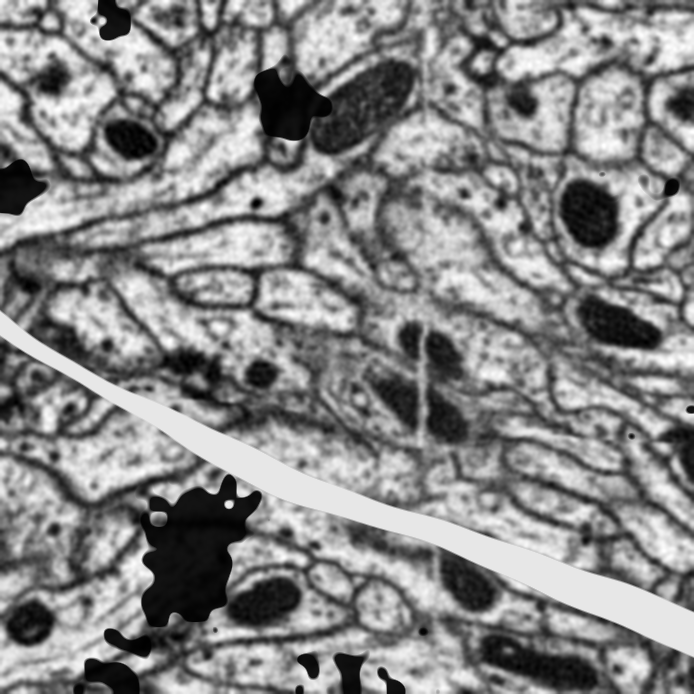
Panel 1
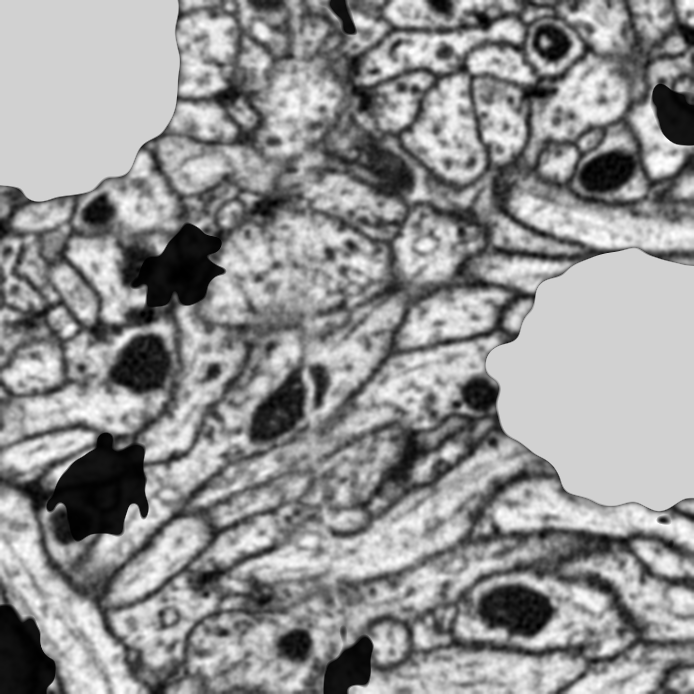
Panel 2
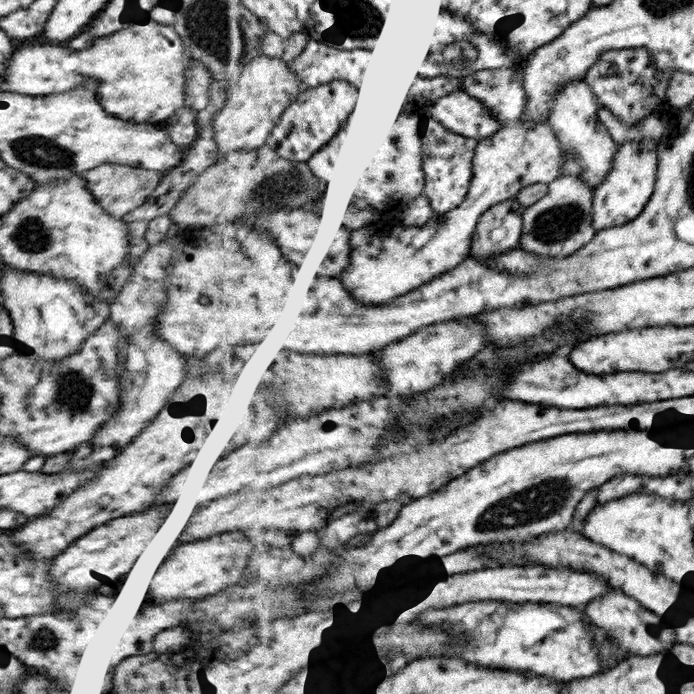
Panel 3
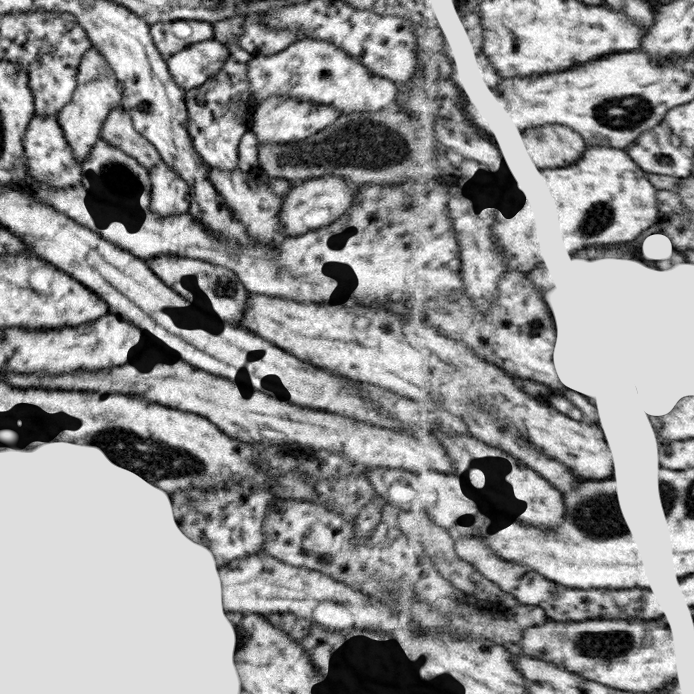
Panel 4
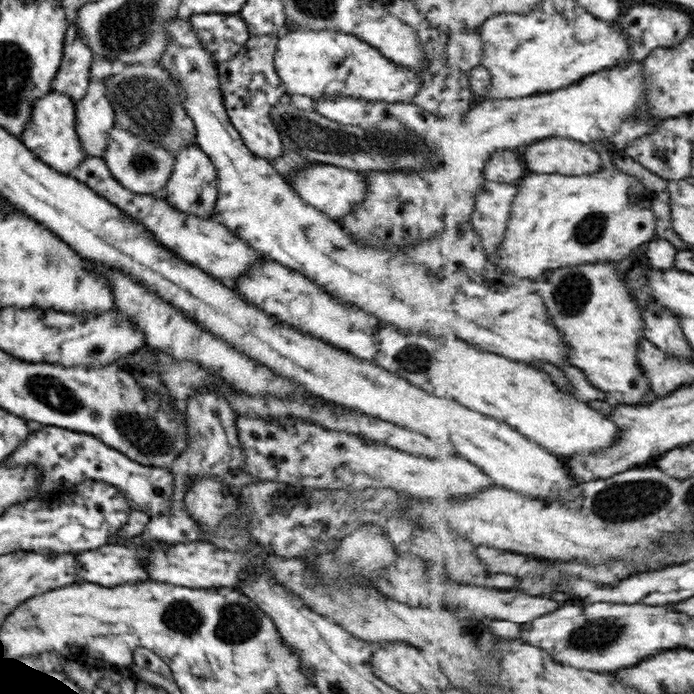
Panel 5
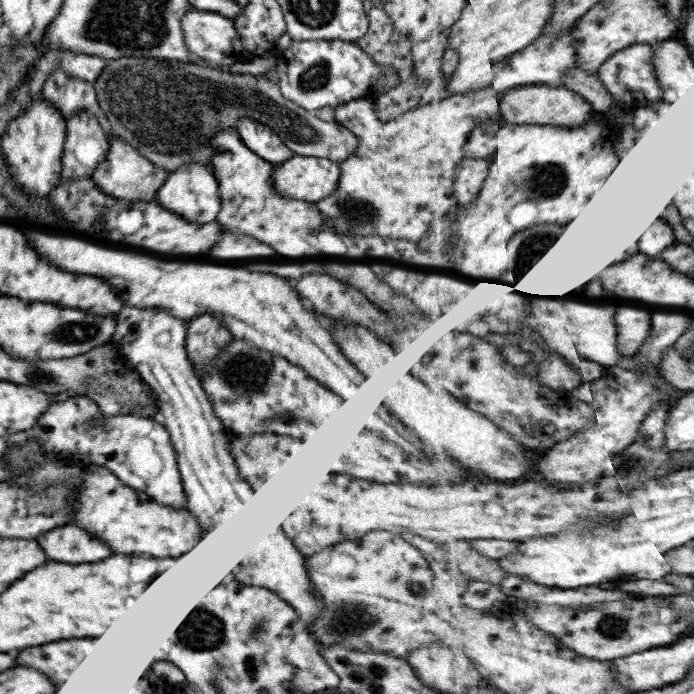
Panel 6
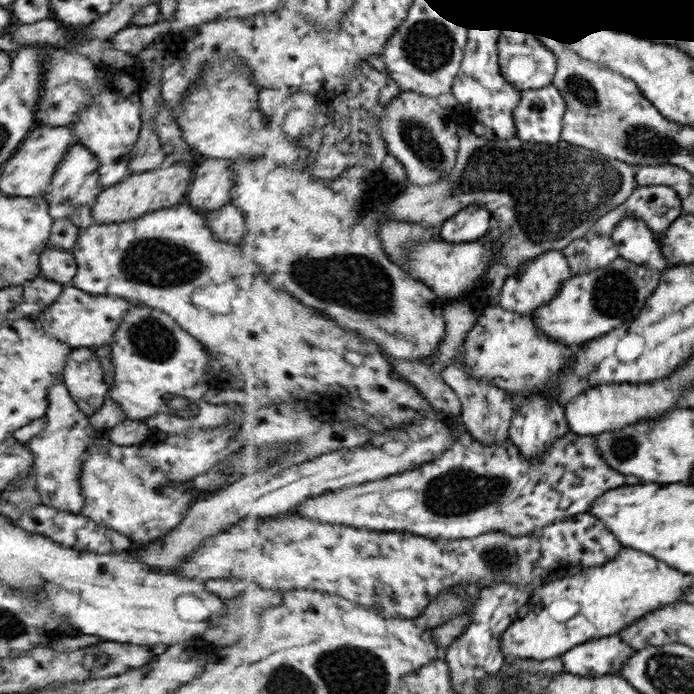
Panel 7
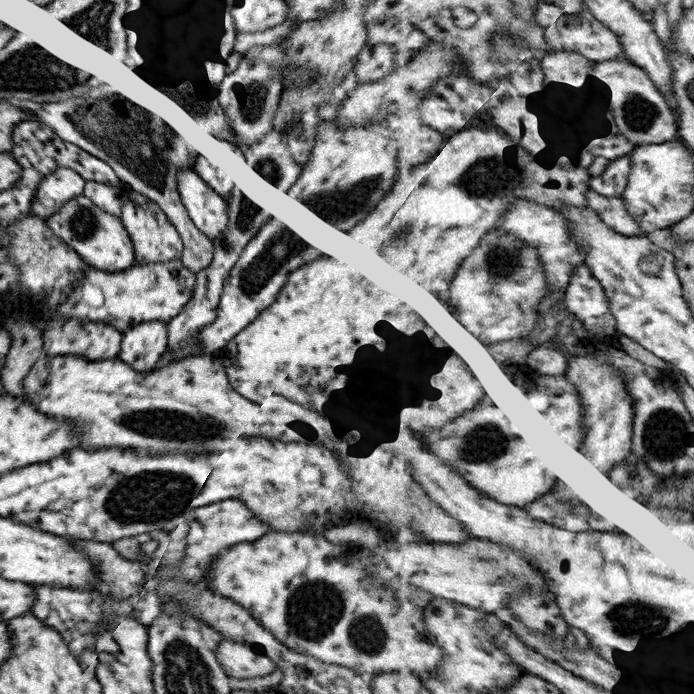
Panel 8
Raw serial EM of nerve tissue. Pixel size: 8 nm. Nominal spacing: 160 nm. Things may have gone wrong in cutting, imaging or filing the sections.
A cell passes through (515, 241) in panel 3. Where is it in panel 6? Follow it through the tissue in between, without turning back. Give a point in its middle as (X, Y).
(189, 190)

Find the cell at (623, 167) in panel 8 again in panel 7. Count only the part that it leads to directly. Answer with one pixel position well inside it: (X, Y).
(57, 266)

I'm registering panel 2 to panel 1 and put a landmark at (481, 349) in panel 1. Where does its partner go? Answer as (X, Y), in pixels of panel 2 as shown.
(248, 403)

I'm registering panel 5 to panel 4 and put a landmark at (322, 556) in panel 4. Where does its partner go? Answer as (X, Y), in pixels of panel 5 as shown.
(336, 550)

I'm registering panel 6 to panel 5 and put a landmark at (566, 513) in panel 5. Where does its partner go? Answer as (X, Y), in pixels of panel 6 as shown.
(579, 503)

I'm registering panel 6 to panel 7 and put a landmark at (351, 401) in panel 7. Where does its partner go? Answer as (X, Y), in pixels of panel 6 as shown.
(353, 300)

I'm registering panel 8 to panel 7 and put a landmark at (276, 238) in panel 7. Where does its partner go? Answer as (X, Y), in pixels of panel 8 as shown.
(379, 170)

